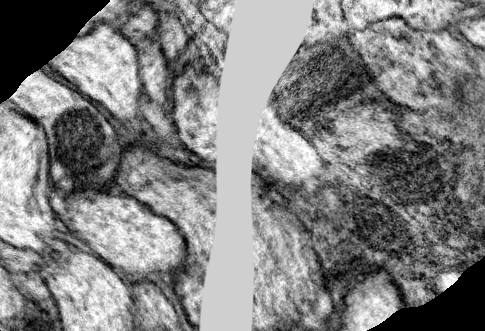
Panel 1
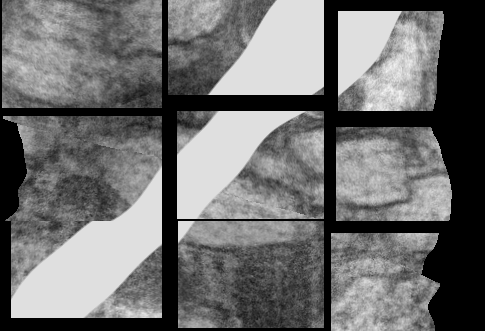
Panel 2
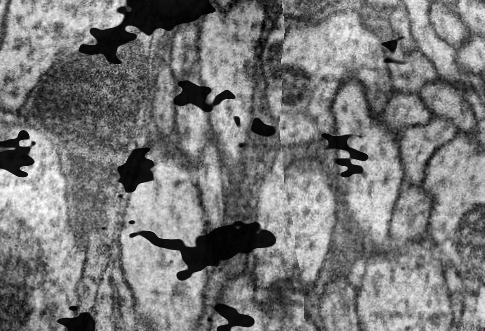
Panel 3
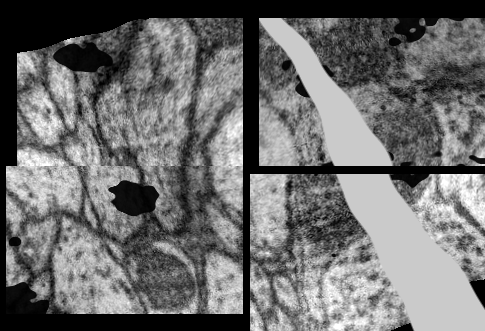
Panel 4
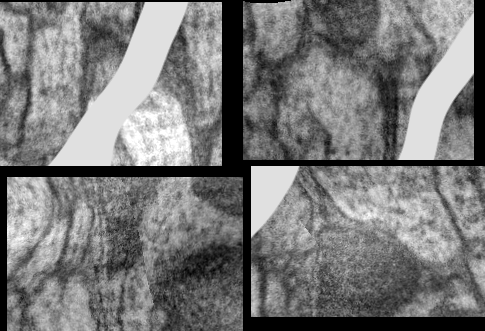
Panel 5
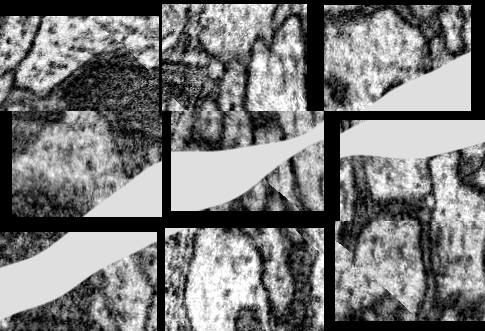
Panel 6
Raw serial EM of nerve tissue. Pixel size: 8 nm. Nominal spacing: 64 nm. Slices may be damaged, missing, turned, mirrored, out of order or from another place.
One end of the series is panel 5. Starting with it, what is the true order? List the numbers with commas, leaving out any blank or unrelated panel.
5, 6, 3, 2, 4, 1

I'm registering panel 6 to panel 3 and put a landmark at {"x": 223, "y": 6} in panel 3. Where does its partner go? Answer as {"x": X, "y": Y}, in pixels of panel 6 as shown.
{"x": 267, "y": 26}

